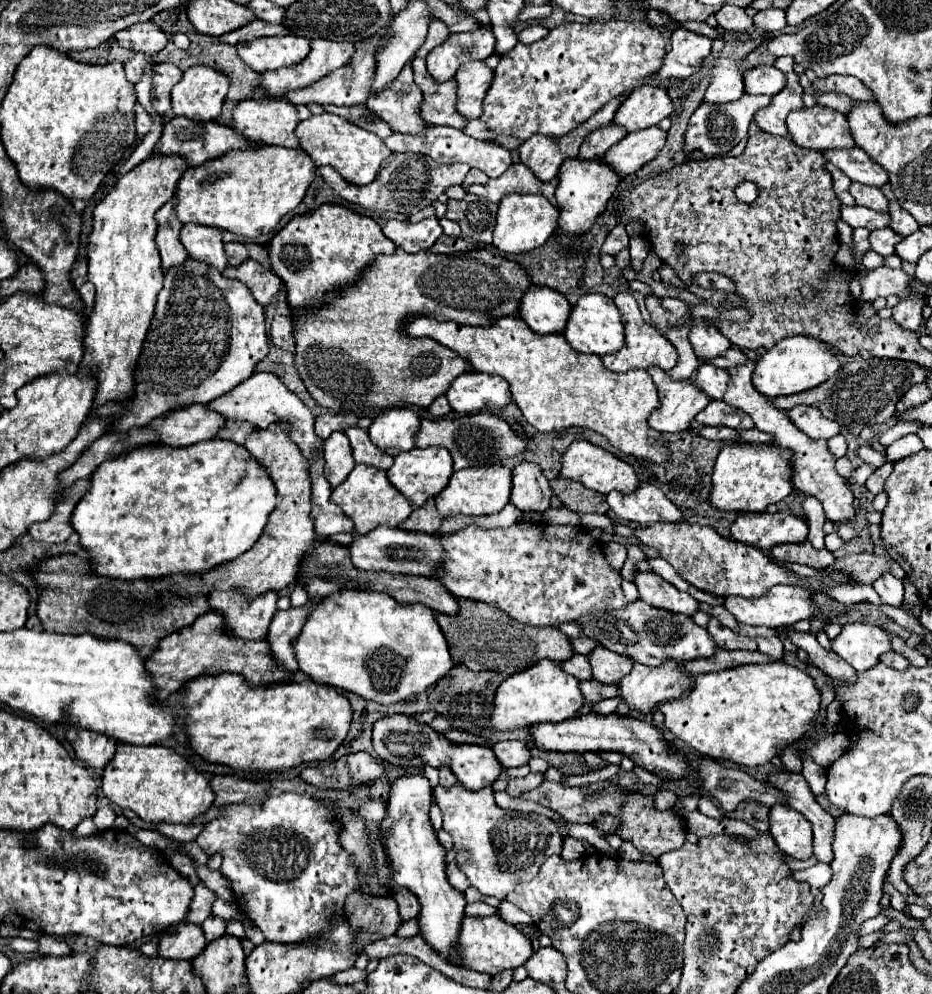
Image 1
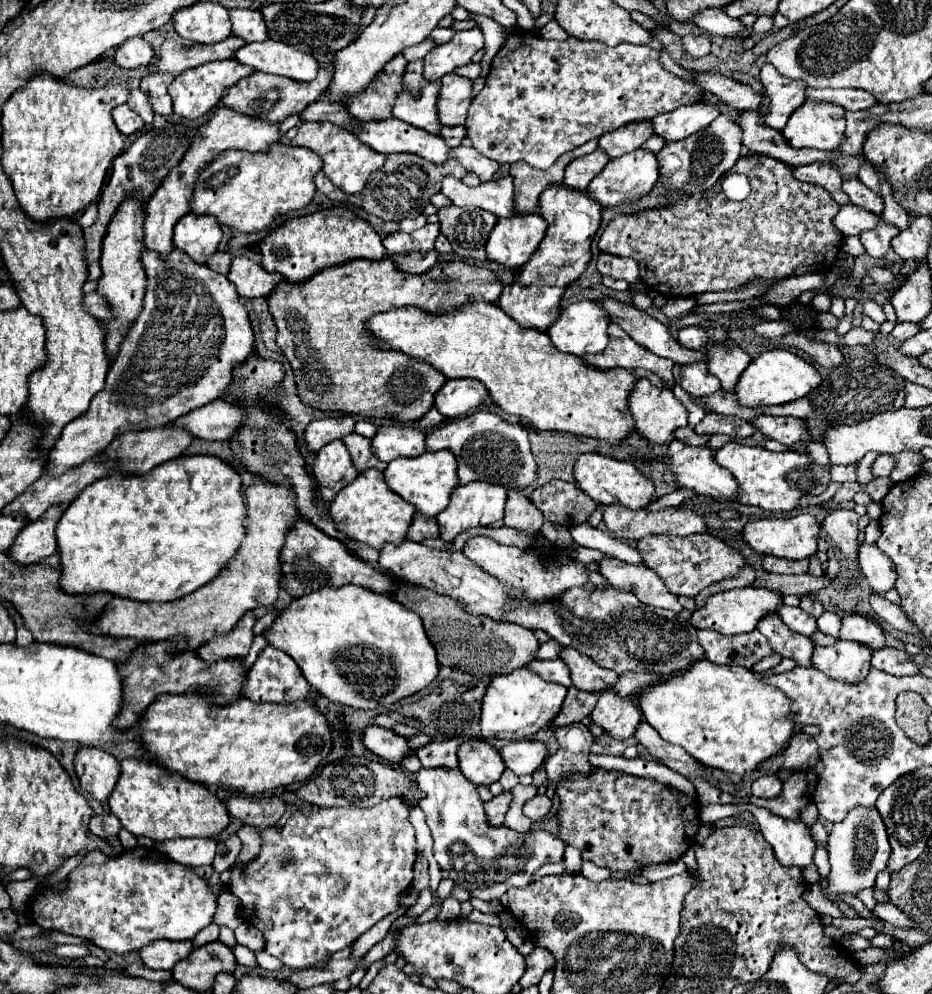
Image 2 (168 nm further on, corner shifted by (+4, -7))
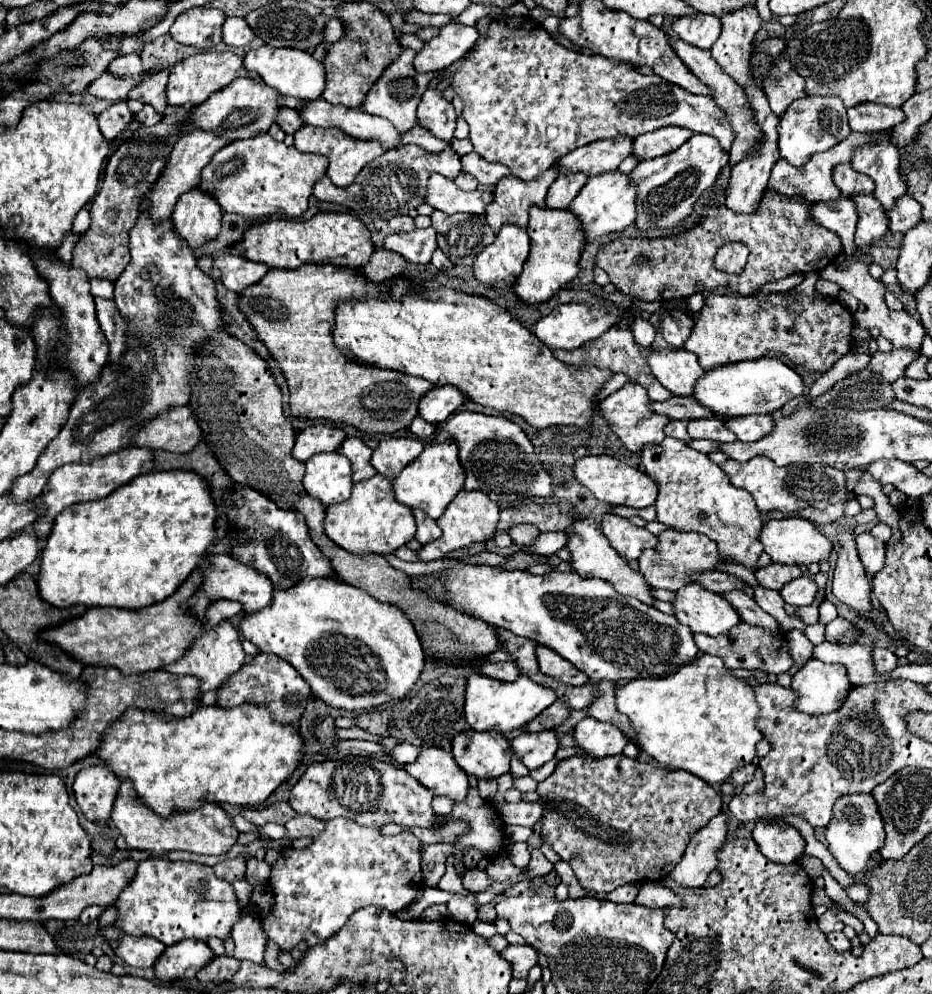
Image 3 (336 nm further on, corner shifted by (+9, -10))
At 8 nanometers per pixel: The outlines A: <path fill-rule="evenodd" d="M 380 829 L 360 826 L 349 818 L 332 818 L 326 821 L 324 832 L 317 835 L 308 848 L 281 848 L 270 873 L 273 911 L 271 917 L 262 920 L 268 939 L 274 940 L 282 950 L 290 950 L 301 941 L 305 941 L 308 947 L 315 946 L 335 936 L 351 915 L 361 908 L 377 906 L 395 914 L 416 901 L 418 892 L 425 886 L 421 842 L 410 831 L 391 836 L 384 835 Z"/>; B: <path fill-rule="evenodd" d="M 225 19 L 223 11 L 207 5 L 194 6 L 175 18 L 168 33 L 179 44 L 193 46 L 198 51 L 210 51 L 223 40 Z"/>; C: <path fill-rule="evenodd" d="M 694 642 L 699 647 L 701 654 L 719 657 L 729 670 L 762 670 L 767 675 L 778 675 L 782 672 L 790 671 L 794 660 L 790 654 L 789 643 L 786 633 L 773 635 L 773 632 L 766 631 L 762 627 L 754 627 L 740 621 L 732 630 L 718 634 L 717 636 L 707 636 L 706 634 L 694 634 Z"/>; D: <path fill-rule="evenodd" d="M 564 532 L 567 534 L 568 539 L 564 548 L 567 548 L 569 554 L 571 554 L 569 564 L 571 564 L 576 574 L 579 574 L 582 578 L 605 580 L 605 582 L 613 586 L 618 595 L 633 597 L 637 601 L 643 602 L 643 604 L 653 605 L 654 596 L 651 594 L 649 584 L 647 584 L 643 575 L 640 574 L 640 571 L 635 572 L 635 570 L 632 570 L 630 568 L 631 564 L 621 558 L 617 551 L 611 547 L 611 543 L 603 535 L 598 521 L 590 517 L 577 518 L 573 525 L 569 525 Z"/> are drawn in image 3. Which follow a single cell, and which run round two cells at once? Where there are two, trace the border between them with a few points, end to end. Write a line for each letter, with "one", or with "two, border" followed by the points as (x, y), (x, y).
A: one
B: one
C: one
D: one

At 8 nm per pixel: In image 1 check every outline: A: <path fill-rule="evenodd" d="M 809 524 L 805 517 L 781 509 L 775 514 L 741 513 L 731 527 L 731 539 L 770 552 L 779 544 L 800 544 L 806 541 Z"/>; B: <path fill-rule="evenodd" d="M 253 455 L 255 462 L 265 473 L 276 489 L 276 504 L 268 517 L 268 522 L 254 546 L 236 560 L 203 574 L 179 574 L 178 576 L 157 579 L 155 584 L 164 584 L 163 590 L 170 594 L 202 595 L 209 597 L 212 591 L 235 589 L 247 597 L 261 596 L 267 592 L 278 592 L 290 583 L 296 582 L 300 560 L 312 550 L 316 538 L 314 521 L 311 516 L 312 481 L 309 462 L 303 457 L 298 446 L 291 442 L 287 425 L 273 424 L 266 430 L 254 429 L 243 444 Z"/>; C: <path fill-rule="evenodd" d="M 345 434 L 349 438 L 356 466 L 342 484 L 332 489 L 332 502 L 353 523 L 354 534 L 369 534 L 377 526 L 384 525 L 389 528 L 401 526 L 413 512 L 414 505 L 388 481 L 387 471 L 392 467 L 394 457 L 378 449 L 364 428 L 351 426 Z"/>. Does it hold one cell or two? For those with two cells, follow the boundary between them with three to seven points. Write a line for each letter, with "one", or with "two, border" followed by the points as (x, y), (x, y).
A: one
B: one
C: two, border (356, 464), (367, 463), (386, 471)

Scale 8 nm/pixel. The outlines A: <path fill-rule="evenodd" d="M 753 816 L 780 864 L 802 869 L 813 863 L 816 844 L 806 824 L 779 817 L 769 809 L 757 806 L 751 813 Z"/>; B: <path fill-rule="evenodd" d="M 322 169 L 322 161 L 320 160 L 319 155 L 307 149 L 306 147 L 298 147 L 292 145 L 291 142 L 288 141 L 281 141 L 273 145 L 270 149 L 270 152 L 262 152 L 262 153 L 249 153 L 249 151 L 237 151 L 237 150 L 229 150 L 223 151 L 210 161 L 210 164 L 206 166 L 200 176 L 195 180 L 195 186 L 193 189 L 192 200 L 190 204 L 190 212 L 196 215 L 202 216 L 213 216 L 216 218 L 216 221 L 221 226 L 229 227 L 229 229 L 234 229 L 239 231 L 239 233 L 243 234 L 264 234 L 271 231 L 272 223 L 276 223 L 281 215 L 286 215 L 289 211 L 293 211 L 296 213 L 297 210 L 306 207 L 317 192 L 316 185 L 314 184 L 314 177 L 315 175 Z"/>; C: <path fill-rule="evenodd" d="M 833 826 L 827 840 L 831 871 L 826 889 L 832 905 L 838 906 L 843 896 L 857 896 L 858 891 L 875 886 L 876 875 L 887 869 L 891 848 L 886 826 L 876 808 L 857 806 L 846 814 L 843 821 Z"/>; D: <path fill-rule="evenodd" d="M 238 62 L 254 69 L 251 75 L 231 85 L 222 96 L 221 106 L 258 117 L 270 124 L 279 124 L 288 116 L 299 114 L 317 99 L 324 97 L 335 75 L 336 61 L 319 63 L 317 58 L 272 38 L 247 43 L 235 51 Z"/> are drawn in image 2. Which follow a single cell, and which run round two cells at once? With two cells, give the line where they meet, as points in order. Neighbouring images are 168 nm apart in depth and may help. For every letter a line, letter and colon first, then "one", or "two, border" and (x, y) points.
A: one
B: one
C: one
D: two, border (320, 63), (316, 76), (312, 80), (306, 81), (267, 72), (254, 72)

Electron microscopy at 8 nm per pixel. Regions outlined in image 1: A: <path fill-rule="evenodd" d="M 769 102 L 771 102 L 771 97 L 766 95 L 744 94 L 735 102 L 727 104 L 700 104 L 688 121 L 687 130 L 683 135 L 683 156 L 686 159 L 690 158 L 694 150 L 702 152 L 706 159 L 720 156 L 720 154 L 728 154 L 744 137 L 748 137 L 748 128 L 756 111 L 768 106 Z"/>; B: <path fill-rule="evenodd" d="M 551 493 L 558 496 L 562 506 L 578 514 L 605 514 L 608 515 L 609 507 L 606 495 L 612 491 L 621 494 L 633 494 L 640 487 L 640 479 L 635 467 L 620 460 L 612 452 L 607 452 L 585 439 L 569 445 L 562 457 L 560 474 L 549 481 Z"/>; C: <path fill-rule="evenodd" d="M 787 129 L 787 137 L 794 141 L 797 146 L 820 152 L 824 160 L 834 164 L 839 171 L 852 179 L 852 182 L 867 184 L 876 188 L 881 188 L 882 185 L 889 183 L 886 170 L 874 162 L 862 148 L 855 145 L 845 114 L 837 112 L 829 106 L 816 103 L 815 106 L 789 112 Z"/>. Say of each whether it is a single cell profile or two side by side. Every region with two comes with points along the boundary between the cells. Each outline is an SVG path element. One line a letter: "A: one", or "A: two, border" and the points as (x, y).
A: one
B: two, border (559, 475), (573, 479), (605, 495)
C: two, border (855, 145), (846, 148), (825, 149), (821, 153)

